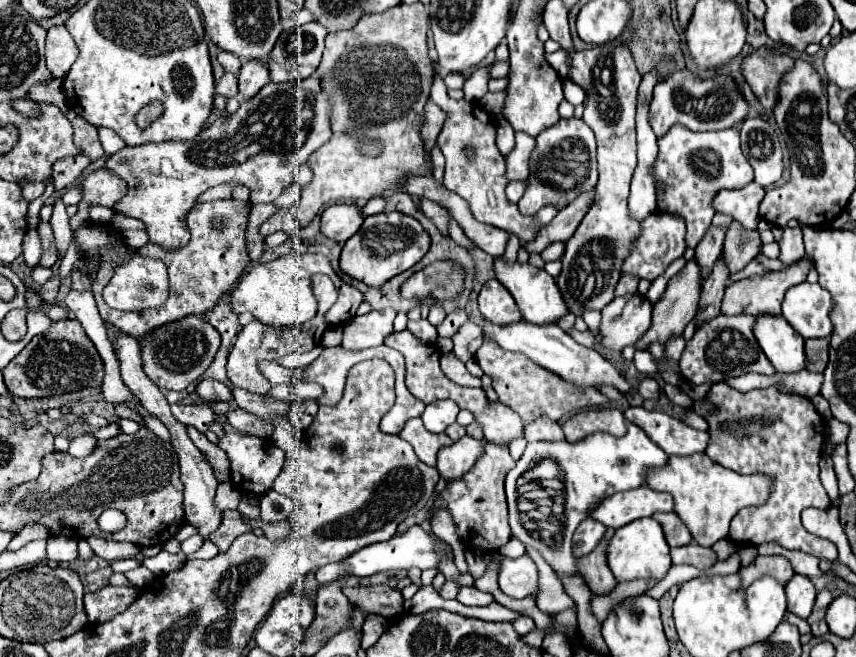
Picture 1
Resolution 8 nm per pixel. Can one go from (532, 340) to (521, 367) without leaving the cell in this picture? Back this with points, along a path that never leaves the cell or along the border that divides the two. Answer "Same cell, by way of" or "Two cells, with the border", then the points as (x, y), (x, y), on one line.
Two cells, with the border (500, 347), (506, 351), (515, 351), (519, 352), (519, 354), (527, 355), (531, 362), (537, 363), (537, 366), (544, 367), (544, 369), (550, 371)

